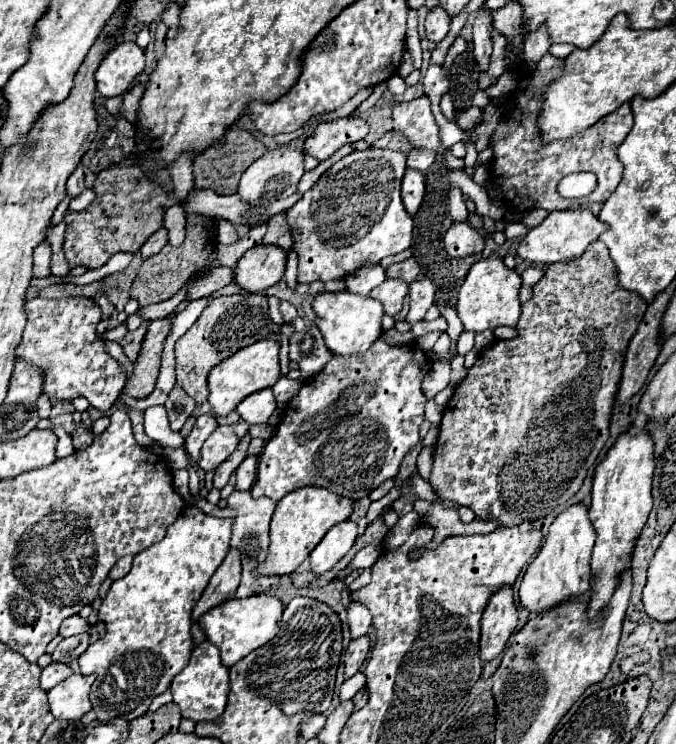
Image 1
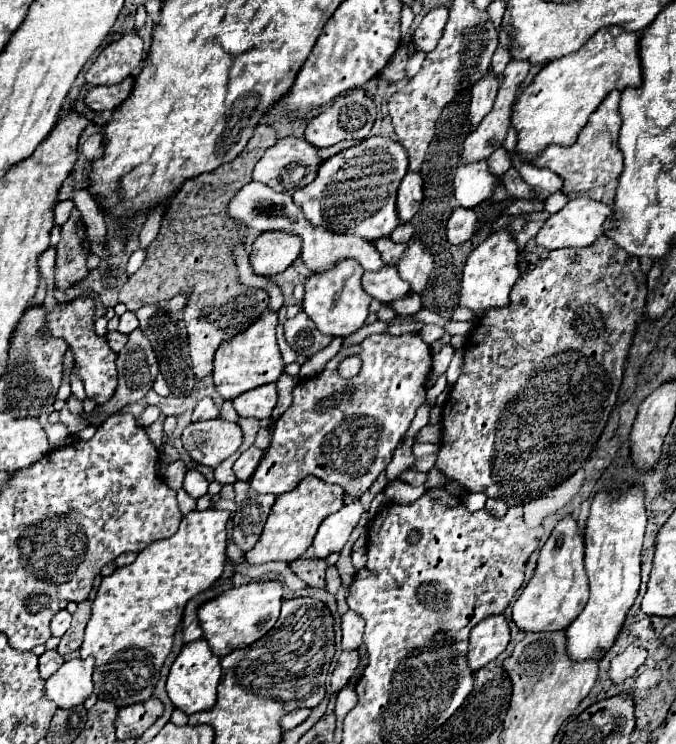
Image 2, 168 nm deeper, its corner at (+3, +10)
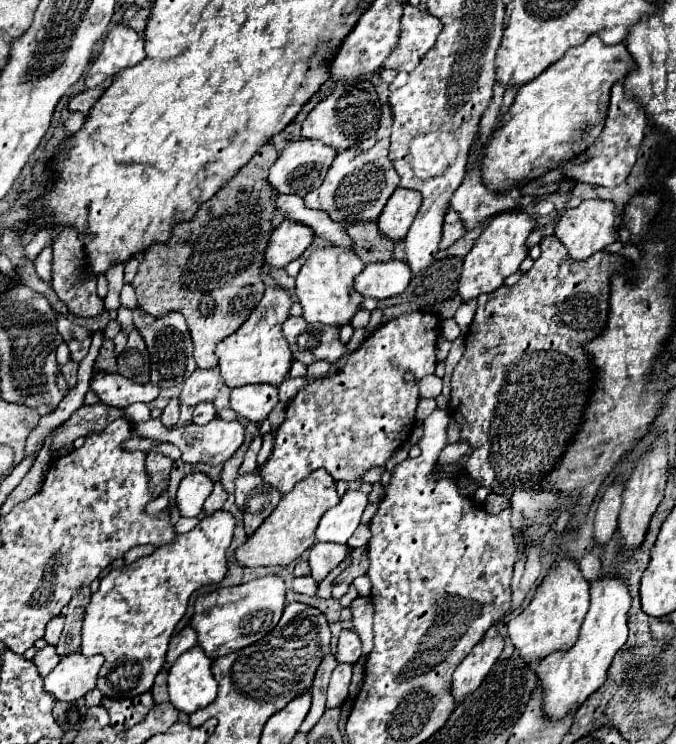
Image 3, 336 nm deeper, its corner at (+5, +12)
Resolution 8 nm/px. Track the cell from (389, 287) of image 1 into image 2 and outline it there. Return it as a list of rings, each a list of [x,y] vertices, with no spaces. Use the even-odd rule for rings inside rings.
[[[384,266],[378,272],[364,272],[362,286],[372,298],[380,302],[392,302],[410,292],[408,282],[398,276],[398,270],[394,266]]]

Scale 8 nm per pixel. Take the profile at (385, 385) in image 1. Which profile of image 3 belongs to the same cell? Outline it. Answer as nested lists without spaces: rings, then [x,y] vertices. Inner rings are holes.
[[[406,312],[400,314],[386,324],[382,324],[374,334],[370,334],[358,350],[354,350],[346,366],[332,378],[316,380],[302,388],[294,400],[288,402],[286,420],[276,430],[274,450],[268,462],[262,466],[262,478],[272,484],[282,494],[290,492],[302,478],[310,476],[310,472],[318,468],[326,468],[334,480],[356,482],[366,470],[374,466],[384,466],[392,452],[402,446],[412,428],[414,428],[414,412],[418,406],[418,382],[434,374],[436,370],[436,340],[440,336],[440,318],[428,312]],[[412,372],[414,380],[404,380],[404,374]]]

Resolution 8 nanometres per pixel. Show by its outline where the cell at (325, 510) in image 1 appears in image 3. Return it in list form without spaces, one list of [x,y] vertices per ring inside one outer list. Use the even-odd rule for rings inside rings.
[[[324,468],[312,472],[308,478],[300,480],[292,492],[284,494],[276,510],[266,518],[266,522],[236,550],[236,562],[246,566],[286,566],[300,558],[308,548],[314,546],[316,526],[326,510],[336,506],[340,496],[334,488],[334,480]]]

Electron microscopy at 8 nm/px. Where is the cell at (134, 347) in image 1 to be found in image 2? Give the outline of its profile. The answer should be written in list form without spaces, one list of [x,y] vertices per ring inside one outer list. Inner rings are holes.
[[[108,332],[108,344],[110,344],[110,348],[114,350],[114,352],[120,352],[122,348],[124,348],[124,344],[128,342],[128,336],[126,334],[122,334],[122,332]]]

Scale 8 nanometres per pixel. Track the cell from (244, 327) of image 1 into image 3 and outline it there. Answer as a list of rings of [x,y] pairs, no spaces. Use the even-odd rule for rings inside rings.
[[[266,144],[250,164],[234,176],[234,180],[200,206],[198,216],[192,222],[178,224],[166,244],[154,244],[154,248],[144,252],[132,282],[138,306],[144,312],[154,316],[180,312],[186,318],[194,342],[194,360],[202,370],[218,366],[214,354],[216,344],[236,332],[262,298],[264,284],[260,268],[264,266],[264,250],[274,230],[272,218],[276,216],[278,196],[278,190],[268,182],[268,170],[276,158],[276,148]],[[204,282],[222,284],[204,292]]]

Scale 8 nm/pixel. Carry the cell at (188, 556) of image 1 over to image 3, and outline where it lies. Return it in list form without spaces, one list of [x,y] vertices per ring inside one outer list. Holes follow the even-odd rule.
[[[216,512],[214,516],[204,516],[192,532],[176,536],[172,542],[156,548],[154,554],[144,556],[128,566],[114,568],[106,578],[102,578],[98,592],[90,596],[82,620],[82,644],[84,656],[102,654],[106,658],[100,668],[96,687],[108,698],[134,698],[148,692],[160,672],[170,636],[176,624],[182,620],[188,608],[188,600],[194,590],[206,584],[220,584],[226,574],[226,548],[230,546],[234,532],[234,518],[228,512]]]

